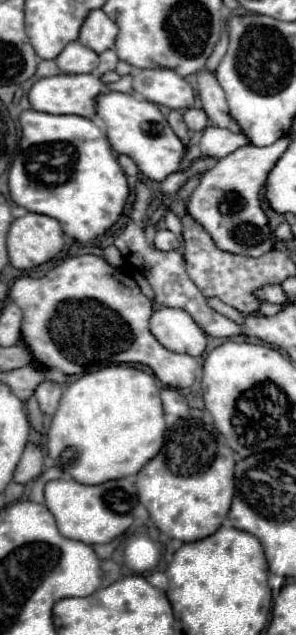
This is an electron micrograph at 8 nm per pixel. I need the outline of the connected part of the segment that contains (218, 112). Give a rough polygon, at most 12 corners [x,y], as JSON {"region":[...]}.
{"region":[[199,72],[199,98],[213,126],[241,132],[215,74]]}

